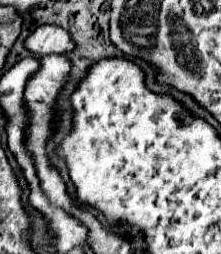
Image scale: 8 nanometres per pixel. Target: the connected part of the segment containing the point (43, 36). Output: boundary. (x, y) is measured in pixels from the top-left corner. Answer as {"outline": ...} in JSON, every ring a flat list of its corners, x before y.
{"outline":[[46,24,46,26,38,26,24,40,24,48,36,56,46,56,46,54,64,54,64,52,72,50,74,44,66,30,62,30,60,26,54,26,54,24]]}

